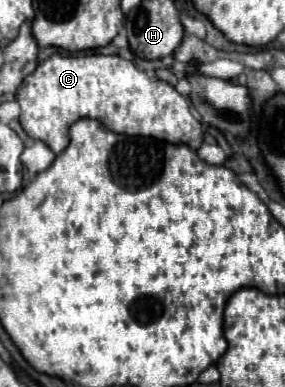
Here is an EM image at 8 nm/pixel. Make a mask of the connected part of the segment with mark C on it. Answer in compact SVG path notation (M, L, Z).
M59 53L49 56L41 62L35 72L31 72L21 88L17 90L17 102L21 106L21 126L23 130L35 138L45 142L55 154L63 152L69 144L69 128L73 122L81 118L95 118L105 128L117 134L127 136L149 136L157 140L167 140L171 144L187 144L197 150L203 144L203 126L197 118L193 118L189 102L169 84L157 78L149 78L145 72L137 70L137 66L119 55L80 54L61 56Z

